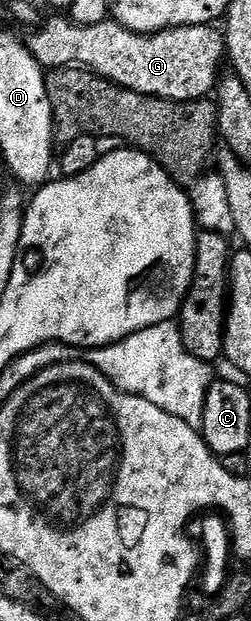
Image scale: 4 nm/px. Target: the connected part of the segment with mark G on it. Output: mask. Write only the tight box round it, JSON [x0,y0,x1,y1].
[43,18,227,102]

